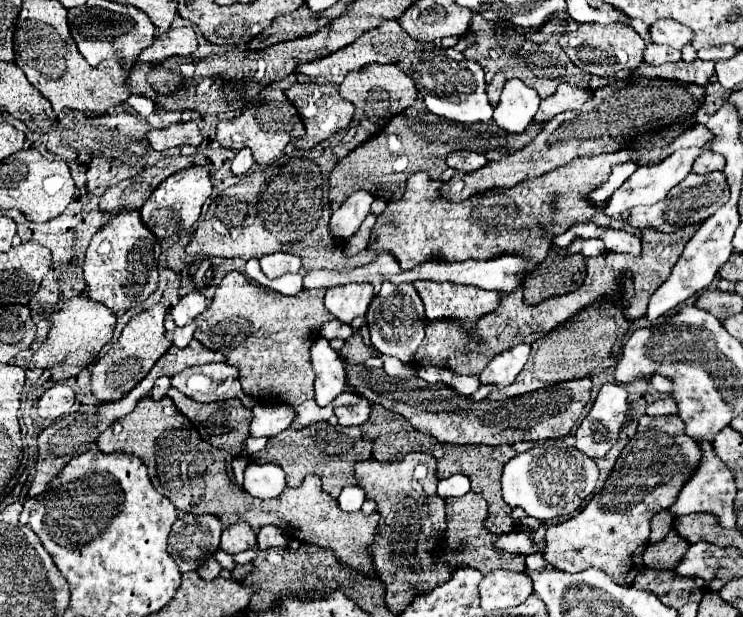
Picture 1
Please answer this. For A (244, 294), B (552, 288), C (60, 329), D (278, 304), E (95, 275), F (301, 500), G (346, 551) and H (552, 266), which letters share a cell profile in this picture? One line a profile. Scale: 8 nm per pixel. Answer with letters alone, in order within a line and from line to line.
A D
B H
C
E
F G

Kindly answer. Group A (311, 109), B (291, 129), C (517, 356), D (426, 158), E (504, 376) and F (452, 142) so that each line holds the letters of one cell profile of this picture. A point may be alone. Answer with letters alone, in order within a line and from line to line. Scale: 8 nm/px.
A
B
C E
D F

